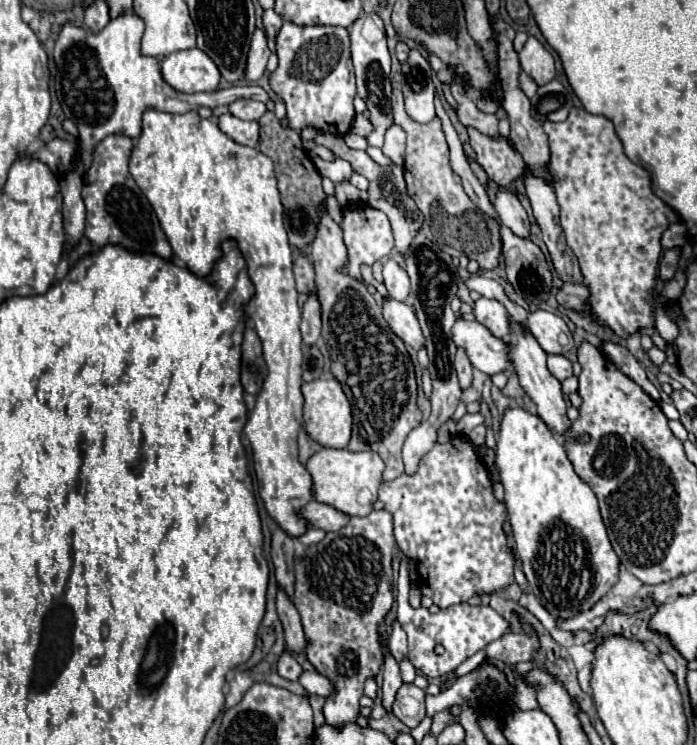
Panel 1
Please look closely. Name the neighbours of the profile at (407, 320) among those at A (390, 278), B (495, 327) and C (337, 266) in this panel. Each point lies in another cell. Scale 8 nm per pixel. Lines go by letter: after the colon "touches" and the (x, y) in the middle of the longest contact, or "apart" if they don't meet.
A: touches (397, 299)
B: apart
C: touches (391, 329)

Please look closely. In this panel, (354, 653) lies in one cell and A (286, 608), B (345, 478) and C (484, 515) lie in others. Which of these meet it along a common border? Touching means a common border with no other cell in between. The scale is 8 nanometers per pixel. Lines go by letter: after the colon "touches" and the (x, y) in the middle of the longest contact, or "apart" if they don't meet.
A: touches (301, 624)
B: touches (361, 516)
C: touches (392, 526)

